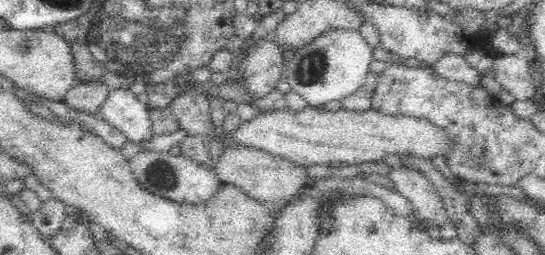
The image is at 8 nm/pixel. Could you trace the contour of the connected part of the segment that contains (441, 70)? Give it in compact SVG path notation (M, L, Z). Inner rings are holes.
M447 53L447 55L439 57L439 61L435 61L435 65L431 68L446 81L459 81L475 87L480 86L483 77L464 58L453 53Z

